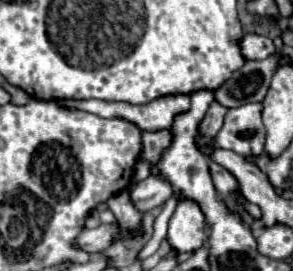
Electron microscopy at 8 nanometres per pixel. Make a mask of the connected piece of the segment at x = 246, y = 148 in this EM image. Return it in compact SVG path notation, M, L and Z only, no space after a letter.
M244 104L228 110L224 126L218 136L214 136L214 146L258 158L264 152L264 138L266 130L262 124L262 104Z

